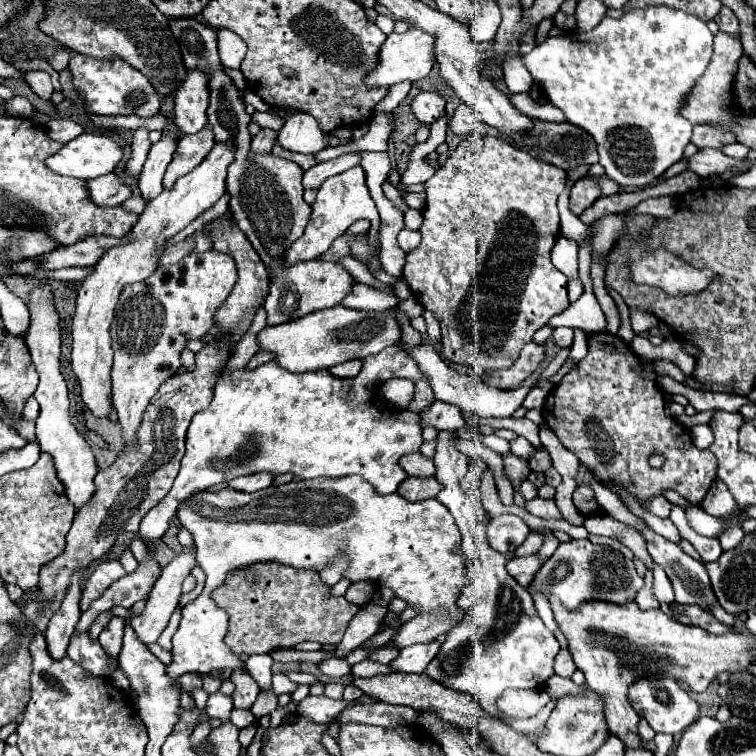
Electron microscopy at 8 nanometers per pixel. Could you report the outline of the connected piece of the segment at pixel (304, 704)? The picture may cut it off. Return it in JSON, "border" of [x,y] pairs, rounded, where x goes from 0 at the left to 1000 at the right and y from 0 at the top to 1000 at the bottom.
{"border":[[[430,919],[402,923],[393,935],[393,943],[414,951],[418,956],[435,956],[443,946],[447,946],[459,934],[454,926],[442,926]]]}

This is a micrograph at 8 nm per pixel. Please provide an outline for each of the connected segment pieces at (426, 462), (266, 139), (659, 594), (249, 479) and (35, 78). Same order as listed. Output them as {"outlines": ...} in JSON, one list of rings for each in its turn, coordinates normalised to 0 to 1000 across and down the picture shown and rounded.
{"outlines":[[[[538,599],[528,607],[528,615],[536,620],[538,628],[549,631],[573,631],[575,628],[575,615],[570,607],[560,604],[557,599]]],[[[345,171],[335,181],[335,187],[332,187],[335,202],[358,202],[358,197],[364,192],[364,181],[366,181],[366,173],[361,173],[361,171]]],[[[866,747],[864,753],[864,761],[866,761],[866,771],[864,771],[864,782],[866,782],[866,790],[869,795],[880,795],[880,798],[890,798],[890,779],[885,774],[885,766],[880,763],[880,755]]],[[[345,623],[345,626],[335,626],[335,628],[324,628],[324,631],[313,631],[313,634],[308,634],[308,636],[303,639],[303,644],[311,644],[311,647],[327,649],[327,652],[335,652],[335,649],[343,649],[343,647],[351,647],[351,644],[361,642],[361,634],[364,634],[361,626]]],[[[33,94],[30,102],[54,131],[60,131],[60,134],[67,131],[70,112],[67,112],[67,99],[62,94]]]]}

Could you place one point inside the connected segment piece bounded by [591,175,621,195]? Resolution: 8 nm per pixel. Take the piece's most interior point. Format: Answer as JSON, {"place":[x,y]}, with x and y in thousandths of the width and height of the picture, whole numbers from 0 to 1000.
{"place":[804,247]}

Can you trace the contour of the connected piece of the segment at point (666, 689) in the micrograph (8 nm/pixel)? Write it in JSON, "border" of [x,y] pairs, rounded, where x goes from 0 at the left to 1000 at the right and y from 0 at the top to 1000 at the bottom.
{"border":[[[861,893],[858,898],[848,896],[845,901],[835,903],[832,927],[837,938],[845,943],[845,948],[856,951],[856,956],[869,970],[885,970],[885,972],[903,970],[922,951],[922,943],[925,943],[925,933],[911,922],[911,917],[903,914],[893,898],[880,893]]]}

